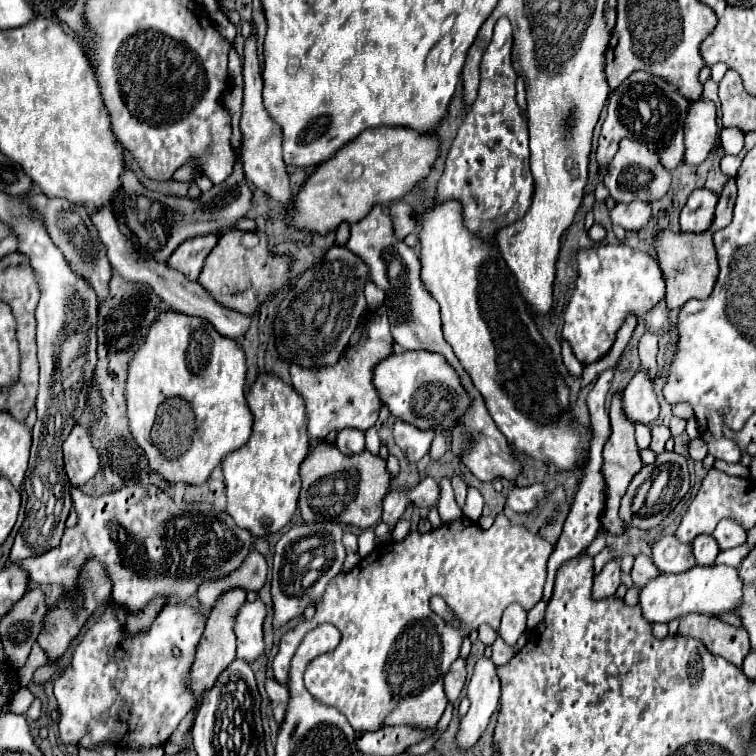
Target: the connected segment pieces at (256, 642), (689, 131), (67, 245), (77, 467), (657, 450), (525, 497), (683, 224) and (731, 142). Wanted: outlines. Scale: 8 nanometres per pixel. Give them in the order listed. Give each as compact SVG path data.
M256 598L254 602L244 602L234 616L234 634L238 640L236 658L252 662L264 652L262 622L266 616L264 602Z
M710 100L692 102L684 120L684 162L690 166L702 164L718 140L716 108Z
M32 192L30 194L30 200L32 204L36 206L38 214L46 220L46 226L48 226L48 232L52 234L52 240L54 244L62 250L66 262L70 264L70 268L84 280L88 280L88 284L92 286L92 290L96 292L98 300L104 300L106 294L108 294L108 284L110 284L110 278L112 278L112 266L108 262L108 256L106 256L106 248L104 244L100 242L100 238L96 236L98 230L96 226L92 224L90 220L90 212L84 208L84 206L78 206L78 204L72 204L64 198L48 198L44 196L42 192Z
M74 426L70 436L64 440L64 470L72 486L82 486L98 472L100 456L92 446L90 434L84 426Z
M652 424L650 430L652 430L650 450L652 450L654 454L662 454L662 452L664 452L664 444L666 444L666 440L670 438L670 430L668 430L666 426L658 426L658 424Z
M534 484L528 488L514 488L508 494L508 506L514 512L532 512L538 506L538 502L546 496L546 492L548 490L544 484Z
M708 188L694 190L688 198L684 210L680 212L680 230L682 232L704 232L712 226L714 208L718 204L718 194Z
M722 128L720 130L720 146L726 154L738 154L742 150L744 134L738 128Z

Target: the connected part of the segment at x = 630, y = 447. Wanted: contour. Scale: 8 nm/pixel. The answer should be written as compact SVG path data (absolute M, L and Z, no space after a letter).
M614 396L612 400L612 408L610 408L610 422L612 422L612 436L608 438L606 446L604 446L604 466L602 466L602 474L604 474L604 480L606 480L606 498L604 498L604 508L602 508L602 514L600 514L600 520L602 520L602 528L610 534L624 534L626 532L626 526L624 526L624 520L620 518L618 510L620 510L620 500L622 496L626 494L626 488L628 484L632 482L632 478L640 472L642 468L642 460L640 460L640 454L638 454L638 446L636 446L636 440L634 440L634 424L630 424L626 418L624 418L624 410L620 406L622 402L622 396Z

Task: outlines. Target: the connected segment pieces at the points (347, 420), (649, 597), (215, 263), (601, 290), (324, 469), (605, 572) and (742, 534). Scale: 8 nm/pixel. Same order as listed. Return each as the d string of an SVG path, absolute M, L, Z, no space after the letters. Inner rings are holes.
M380 306L370 320L364 318L364 322L354 330L350 344L340 356L338 364L320 370L304 370L296 364L290 366L292 386L306 404L306 422L310 436L326 438L328 432L344 428L366 432L376 424L382 402L372 384L372 370L380 360L392 354L392 336L388 326L390 324L386 318L386 308Z
M696 566L684 574L660 574L640 592L640 606L646 620L674 620L690 612L718 616L720 612L734 612L740 600L742 580L738 570L730 566Z
M220 230L218 244L208 254L198 282L204 286L204 290L210 292L210 296L218 304L250 316L254 314L256 306L266 302L274 294L274 290L280 290L288 282L290 262L286 256L270 254L266 234L258 232L258 242L256 246L250 246L250 248L242 244L244 236L246 232L240 232L240 230Z
M600 244L588 250L580 250L576 254L576 262L578 262L578 280L572 298L564 310L562 338L572 346L574 356L582 364L590 364L608 354L628 314L634 314L640 320L648 310L652 310L662 300L662 274L658 262L652 256L624 244Z
M322 442L310 450L308 458L300 466L302 492L300 492L300 512L302 520L330 520L340 524L352 524L358 528L376 526L382 520L382 498L390 488L390 474L386 470L386 460L370 454L368 450L348 456L340 454L334 444Z
M610 560L600 574L594 576L594 598L608 598L614 596L620 586L620 564Z
M724 518L724 520L720 520L720 524L714 530L714 538L718 540L720 550L730 550L730 548L736 548L746 542L746 530L738 522Z

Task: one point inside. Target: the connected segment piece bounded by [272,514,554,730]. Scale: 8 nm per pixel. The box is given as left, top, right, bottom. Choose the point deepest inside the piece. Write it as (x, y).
(394, 652)

